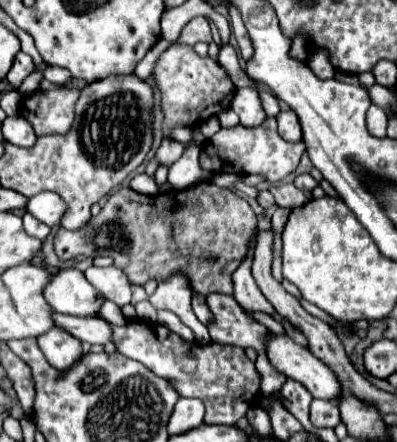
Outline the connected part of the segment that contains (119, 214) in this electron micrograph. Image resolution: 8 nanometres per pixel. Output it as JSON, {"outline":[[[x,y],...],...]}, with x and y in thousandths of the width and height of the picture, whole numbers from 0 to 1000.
{"outline":[[[514,410],[458,432],[433,428],[423,437],[398,437],[388,446],[343,437],[327,423],[307,423],[302,432],[272,446],[257,477],[242,491],[232,491],[207,523],[181,527],[151,518],[136,536],[136,563],[156,590],[186,586],[196,577],[272,577],[287,586],[287,600],[317,618],[332,645],[368,645],[378,631],[403,640],[418,636],[428,622],[463,622],[489,663],[504,663],[514,672],[529,663],[579,667],[584,618],[620,581],[620,550],[645,523],[645,486],[635,482],[630,464],[615,450],[605,450],[589,432],[549,423],[534,410]]]}

